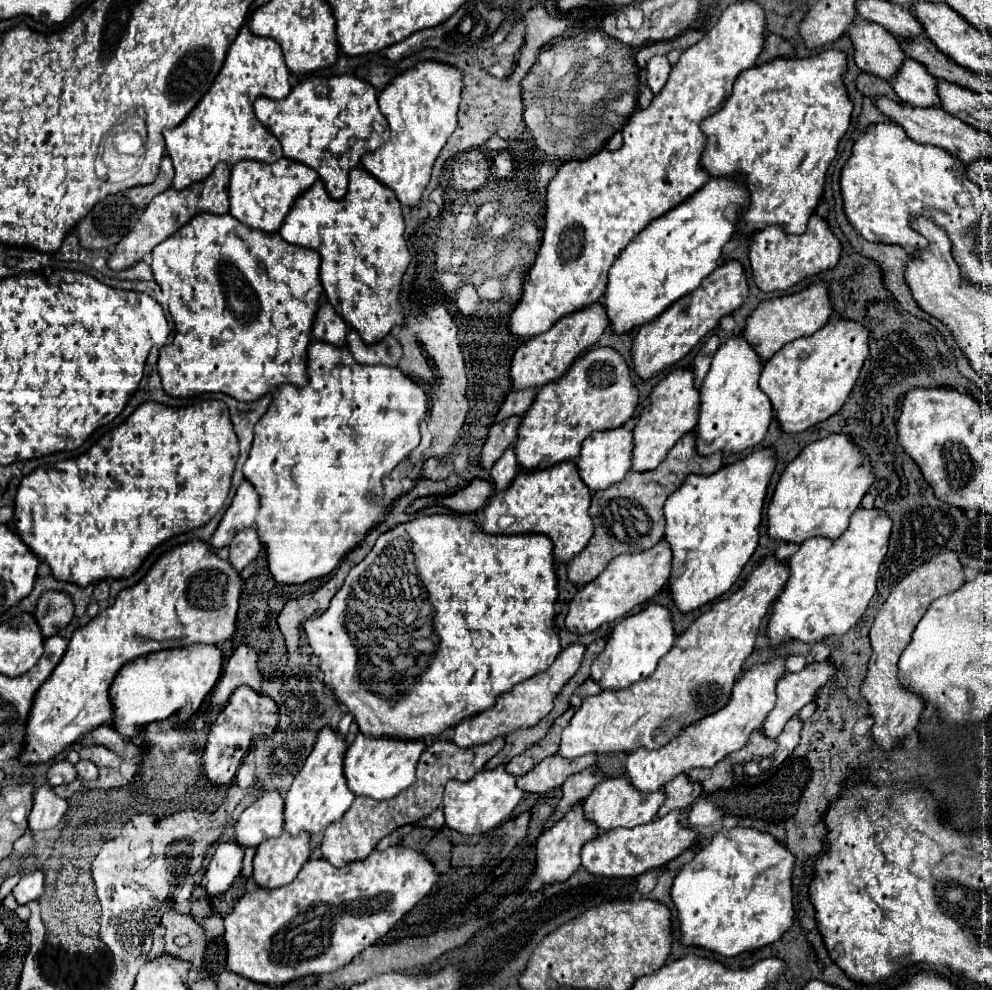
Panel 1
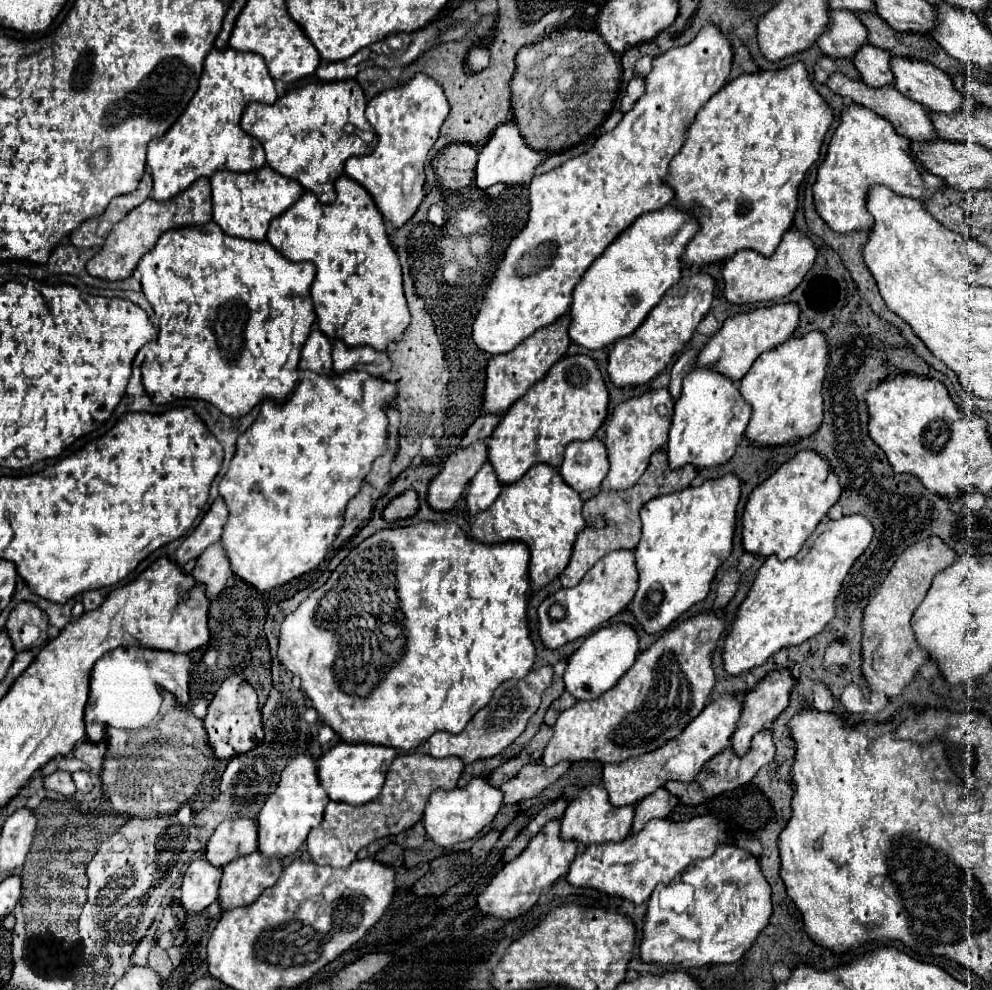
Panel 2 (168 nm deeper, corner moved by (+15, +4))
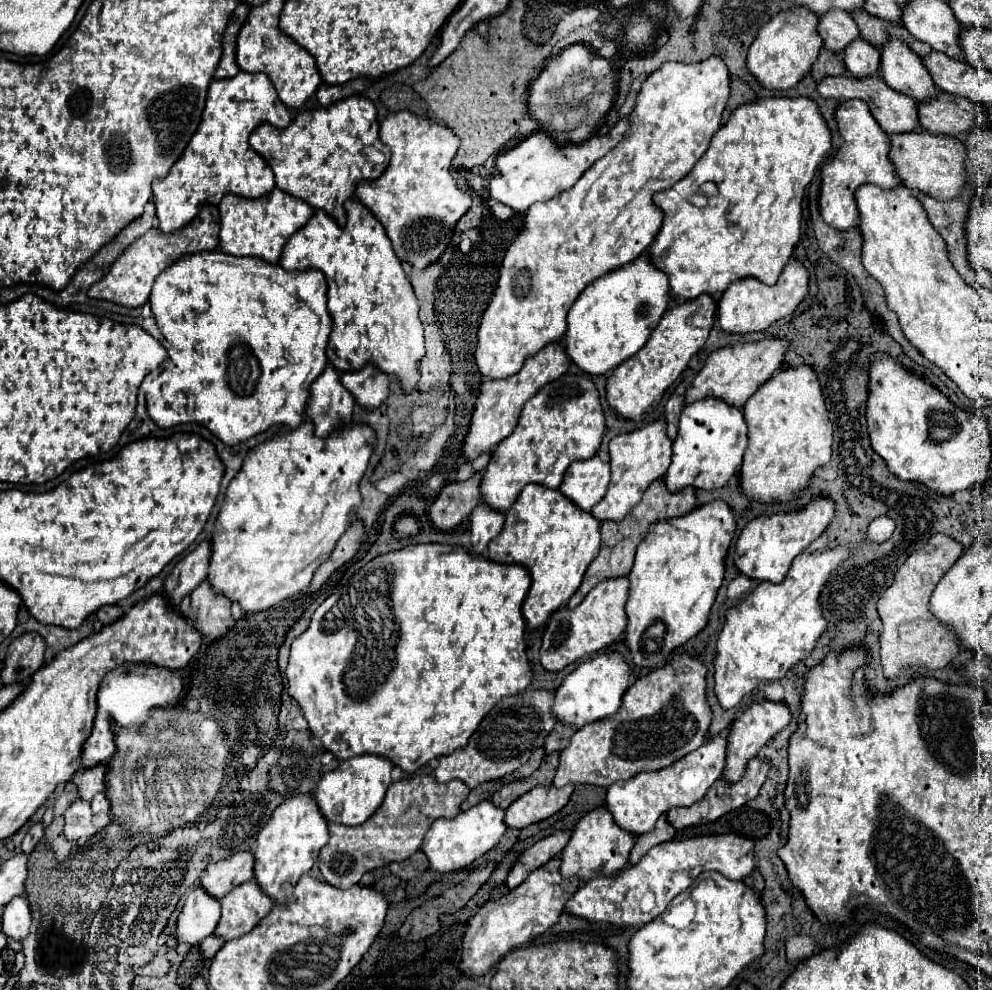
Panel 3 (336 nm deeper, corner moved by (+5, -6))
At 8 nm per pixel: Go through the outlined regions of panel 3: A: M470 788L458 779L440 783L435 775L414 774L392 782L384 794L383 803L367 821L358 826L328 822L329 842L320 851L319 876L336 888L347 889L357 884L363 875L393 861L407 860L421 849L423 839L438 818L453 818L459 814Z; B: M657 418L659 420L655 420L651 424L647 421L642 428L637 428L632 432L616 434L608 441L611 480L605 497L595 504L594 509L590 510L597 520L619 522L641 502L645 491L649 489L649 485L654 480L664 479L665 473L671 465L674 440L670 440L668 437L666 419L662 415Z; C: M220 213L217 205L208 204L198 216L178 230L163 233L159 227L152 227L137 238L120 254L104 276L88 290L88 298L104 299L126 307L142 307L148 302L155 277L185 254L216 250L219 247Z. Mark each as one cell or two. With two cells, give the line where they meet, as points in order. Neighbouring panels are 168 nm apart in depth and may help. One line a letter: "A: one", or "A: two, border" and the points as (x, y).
A: one
B: one
C: one

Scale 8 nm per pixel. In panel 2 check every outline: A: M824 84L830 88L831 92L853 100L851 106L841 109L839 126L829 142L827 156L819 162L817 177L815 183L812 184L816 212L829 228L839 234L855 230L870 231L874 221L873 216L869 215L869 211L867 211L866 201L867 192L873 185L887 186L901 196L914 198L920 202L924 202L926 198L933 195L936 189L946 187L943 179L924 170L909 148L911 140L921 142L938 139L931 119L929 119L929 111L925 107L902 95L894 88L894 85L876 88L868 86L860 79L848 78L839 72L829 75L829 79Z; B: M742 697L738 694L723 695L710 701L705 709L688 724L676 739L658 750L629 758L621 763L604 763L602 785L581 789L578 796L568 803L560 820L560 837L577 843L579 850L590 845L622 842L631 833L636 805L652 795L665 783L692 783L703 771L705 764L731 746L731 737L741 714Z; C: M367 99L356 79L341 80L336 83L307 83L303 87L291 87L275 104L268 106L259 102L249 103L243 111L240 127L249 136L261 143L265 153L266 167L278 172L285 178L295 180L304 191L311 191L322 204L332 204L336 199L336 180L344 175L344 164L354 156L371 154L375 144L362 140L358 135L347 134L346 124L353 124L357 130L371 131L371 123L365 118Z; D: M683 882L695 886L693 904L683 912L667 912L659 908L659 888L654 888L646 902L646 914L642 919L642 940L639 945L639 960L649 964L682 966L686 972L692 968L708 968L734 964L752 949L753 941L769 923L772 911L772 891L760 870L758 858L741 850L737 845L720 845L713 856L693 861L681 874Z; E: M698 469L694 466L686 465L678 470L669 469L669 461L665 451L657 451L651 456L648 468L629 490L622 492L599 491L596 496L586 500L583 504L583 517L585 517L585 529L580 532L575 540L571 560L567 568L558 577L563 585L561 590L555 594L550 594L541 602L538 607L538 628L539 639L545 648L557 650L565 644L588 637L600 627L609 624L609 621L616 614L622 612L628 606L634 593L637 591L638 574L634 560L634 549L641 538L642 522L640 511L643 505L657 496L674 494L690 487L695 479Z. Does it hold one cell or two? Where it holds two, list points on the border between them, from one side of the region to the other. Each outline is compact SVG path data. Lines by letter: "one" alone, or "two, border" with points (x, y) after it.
A: two, border (853, 103), (860, 103), (884, 117), (898, 133), (909, 141)
B: two, border (601, 786), (604, 788), (608, 800), (614, 806), (633, 807)
C: one
D: one
E: two, border (633, 551), (610, 551), (603, 555), (575, 585), (562, 588)

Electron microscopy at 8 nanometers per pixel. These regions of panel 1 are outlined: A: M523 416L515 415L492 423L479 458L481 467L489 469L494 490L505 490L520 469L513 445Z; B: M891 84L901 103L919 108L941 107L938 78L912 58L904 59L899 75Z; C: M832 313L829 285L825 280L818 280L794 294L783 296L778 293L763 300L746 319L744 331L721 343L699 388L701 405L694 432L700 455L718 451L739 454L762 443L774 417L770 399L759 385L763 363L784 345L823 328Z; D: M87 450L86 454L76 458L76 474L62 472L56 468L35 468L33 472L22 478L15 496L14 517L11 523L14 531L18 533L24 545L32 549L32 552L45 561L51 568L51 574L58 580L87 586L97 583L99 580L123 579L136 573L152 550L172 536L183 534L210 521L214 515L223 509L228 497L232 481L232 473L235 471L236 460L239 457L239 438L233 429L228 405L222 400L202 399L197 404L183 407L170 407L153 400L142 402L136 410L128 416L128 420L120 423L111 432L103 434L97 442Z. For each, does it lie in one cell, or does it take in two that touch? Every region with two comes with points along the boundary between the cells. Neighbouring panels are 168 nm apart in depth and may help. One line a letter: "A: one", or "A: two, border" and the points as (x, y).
A: two, border (512, 445), (503, 451), (490, 469)
B: one
C: two, border (742, 333), (754, 348), (763, 362)
D: one

